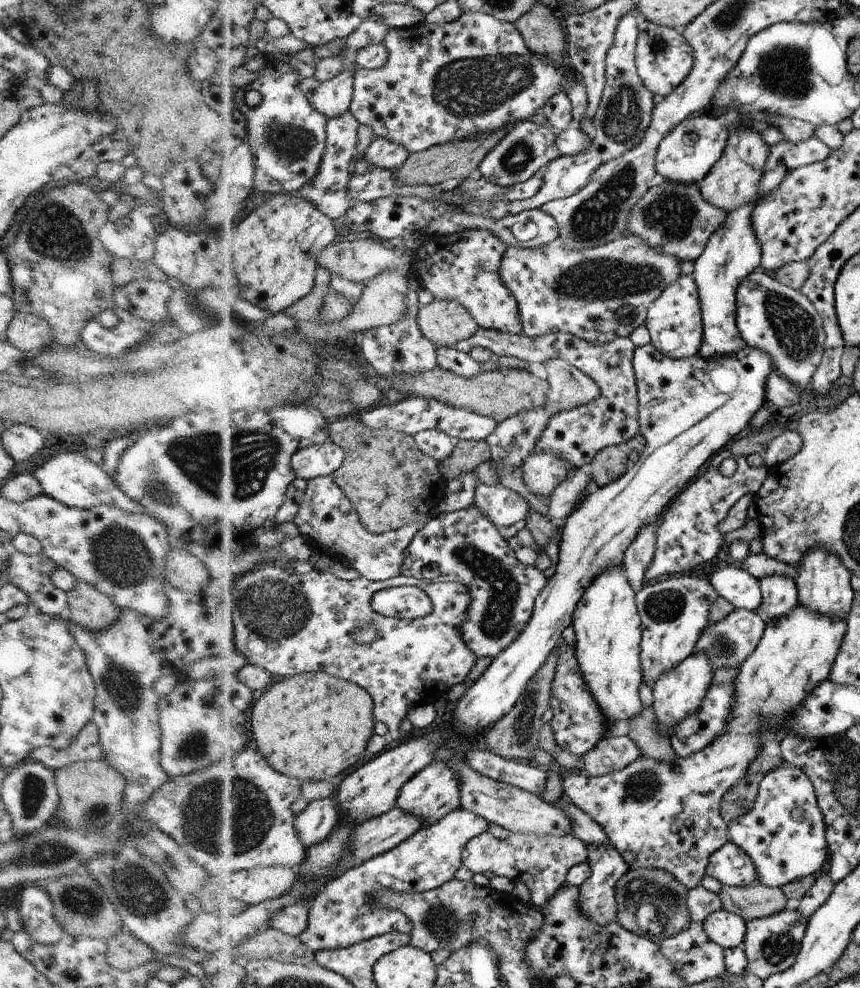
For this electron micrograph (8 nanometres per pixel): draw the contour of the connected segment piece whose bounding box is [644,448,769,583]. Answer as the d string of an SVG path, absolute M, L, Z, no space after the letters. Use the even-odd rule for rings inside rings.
M727 448L718 451L704 470L704 473L695 478L694 482L690 482L686 490L682 490L682 494L678 494L678 498L674 498L674 502L670 504L670 510L666 510L666 514L663 514L663 518L658 523L654 558L644 574L644 582L660 580L660 576L671 577L672 574L692 570L698 564L712 560L722 546L722 534L718 530L718 524L728 516L734 502L740 500L745 494L759 493L768 476L769 468L767 466L751 467L746 457L734 456ZM726 458L733 458L738 466L732 476L722 476L718 470L722 460Z

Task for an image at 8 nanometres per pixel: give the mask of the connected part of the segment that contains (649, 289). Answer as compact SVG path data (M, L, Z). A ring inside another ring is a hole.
M632 234L588 250L570 250L558 238L538 248L509 246L501 258L500 277L517 299L526 336L562 332L605 345L617 337L629 337L634 329L645 324L653 302L681 277L680 264L681 259L674 258L674 254L666 254Z

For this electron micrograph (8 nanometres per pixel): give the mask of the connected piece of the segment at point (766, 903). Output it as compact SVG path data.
M757 880L748 886L723 885L719 894L723 909L741 915L747 924L754 919L778 914L790 906L781 887L767 887Z

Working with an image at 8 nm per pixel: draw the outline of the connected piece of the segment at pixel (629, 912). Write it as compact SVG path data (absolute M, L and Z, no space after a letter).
M657 868L629 869L616 883L617 922L632 934L642 935L653 942L677 936L690 926L689 908L686 902L688 889L672 874Z

